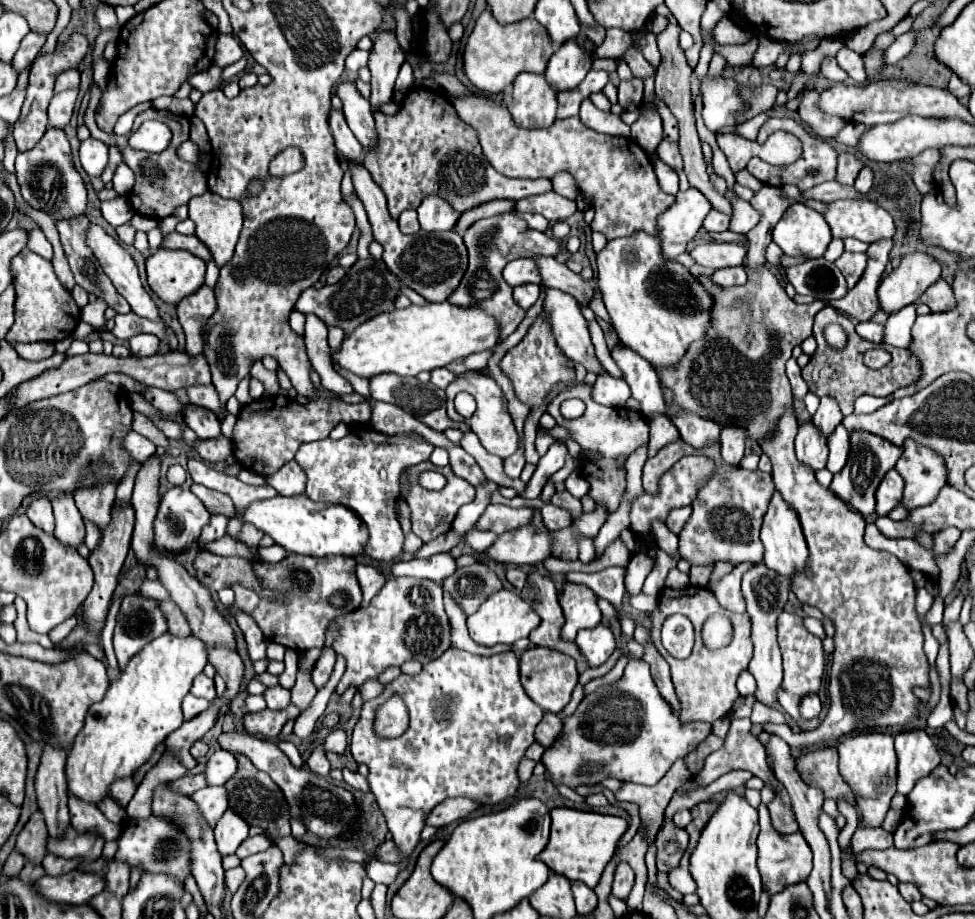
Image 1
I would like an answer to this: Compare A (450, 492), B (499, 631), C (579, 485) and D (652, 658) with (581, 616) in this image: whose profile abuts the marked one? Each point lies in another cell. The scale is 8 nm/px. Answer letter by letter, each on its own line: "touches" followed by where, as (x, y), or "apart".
A: apart
B: apart
C: apart
D: apart

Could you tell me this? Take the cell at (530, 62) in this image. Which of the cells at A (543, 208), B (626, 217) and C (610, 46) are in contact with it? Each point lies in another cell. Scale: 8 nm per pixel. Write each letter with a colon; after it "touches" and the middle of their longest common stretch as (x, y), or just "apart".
A: apart
B: touches (483, 94)
C: apart

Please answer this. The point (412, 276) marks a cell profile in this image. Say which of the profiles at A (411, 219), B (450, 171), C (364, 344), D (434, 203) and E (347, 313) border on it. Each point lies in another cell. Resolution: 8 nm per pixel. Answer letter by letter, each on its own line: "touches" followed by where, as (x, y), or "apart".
A: touches (403, 232)
B: touches (380, 188)
C: touches (437, 302)
D: touches (436, 230)
E: touches (393, 272)

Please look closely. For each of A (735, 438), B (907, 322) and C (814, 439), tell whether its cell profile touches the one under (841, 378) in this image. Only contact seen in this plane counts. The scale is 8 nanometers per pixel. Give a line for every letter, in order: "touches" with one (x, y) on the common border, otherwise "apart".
A: apart
B: touches (895, 346)
C: apart

